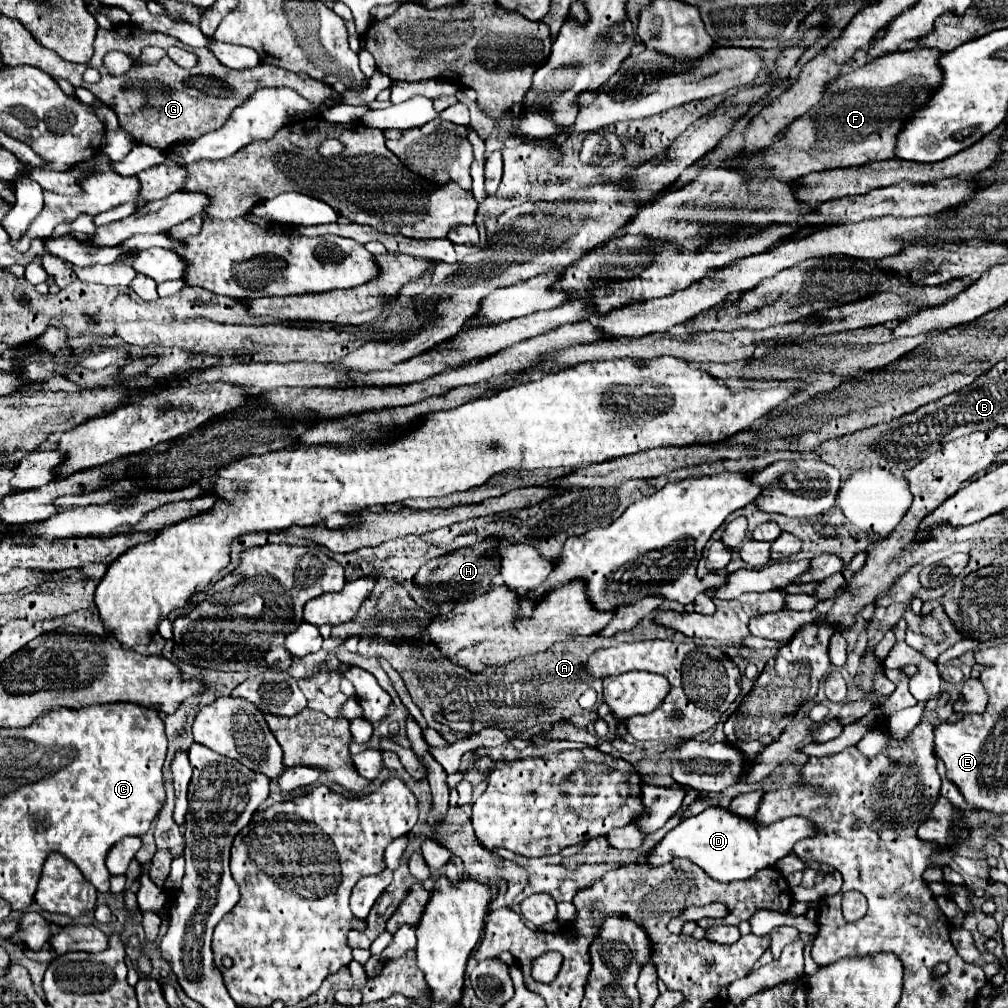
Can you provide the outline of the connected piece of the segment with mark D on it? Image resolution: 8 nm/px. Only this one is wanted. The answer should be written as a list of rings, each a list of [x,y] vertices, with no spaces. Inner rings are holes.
[[[711,806],[669,830],[665,838],[647,854],[647,860],[653,866],[661,866],[671,858],[689,858],[711,878],[719,882],[733,882],[751,878],[759,870],[775,866],[775,862],[787,856],[799,840],[815,834],[817,824],[803,816],[789,816],[773,824],[755,824],[751,818],[743,818],[721,806]]]

